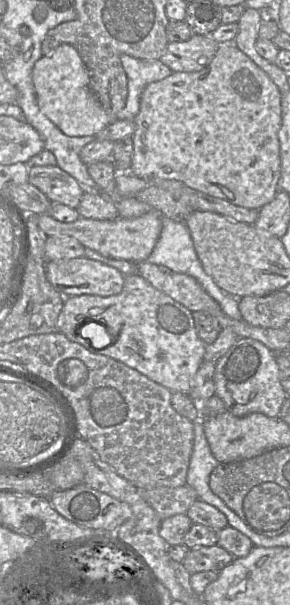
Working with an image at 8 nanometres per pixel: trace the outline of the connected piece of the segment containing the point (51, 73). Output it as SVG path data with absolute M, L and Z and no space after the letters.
M61 44L50 54L36 61L32 71L32 80L40 111L49 118L65 135L71 137L96 136L107 125L110 118L96 95L90 88L88 70L78 51L70 44Z

